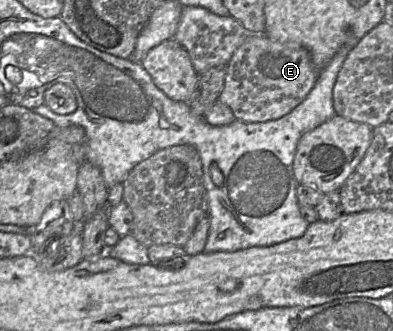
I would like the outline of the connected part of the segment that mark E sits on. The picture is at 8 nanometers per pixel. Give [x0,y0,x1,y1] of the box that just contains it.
[218,33,319,122]

